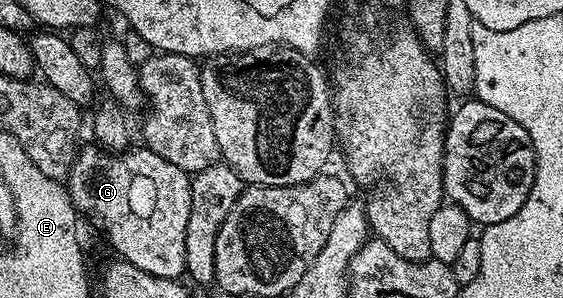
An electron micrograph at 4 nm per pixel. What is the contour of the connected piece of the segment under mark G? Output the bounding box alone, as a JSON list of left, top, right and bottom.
[67,146,190,280]

